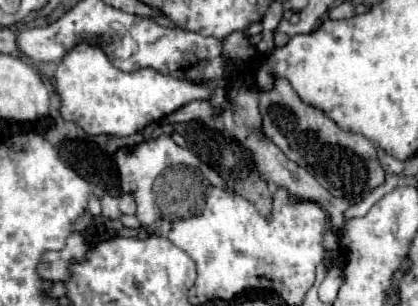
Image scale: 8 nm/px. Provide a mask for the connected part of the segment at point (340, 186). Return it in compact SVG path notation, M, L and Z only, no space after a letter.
M277 77L273 89L261 89L259 111L263 117L263 135L267 135L267 139L271 139L291 161L309 171L335 197L345 197L349 203L359 203L367 193L385 183L385 173L379 165L373 143L359 133L339 129L337 123L333 123L333 119L329 119L321 109L303 103L289 81Z

